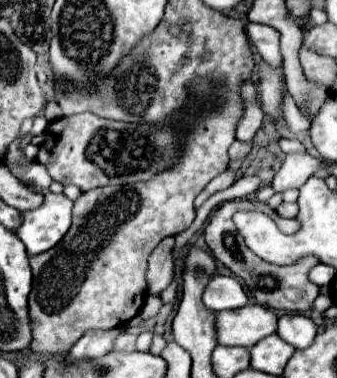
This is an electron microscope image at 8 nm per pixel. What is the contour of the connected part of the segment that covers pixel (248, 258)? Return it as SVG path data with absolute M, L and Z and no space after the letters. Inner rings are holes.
M248 200L224 202L222 206L218 206L214 210L214 214L210 216L210 220L206 224L206 230L204 230L206 244L208 244L210 252L214 254L214 258L218 262L222 262L226 268L230 268L234 272L234 276L244 280L244 284L250 288L250 292L258 300L258 304L268 306L268 308L276 308L276 310L290 310L290 312L312 310L312 304L314 304L314 300L318 296L318 286L314 282L310 282L308 272L310 272L310 268L314 268L318 264L318 260L314 256L306 256L306 258L302 258L302 262L294 262L290 266L276 266L276 264L260 260L256 254L252 254L248 250L248 246L244 244L244 238L236 232L232 216L238 210L262 210L268 216L272 216L272 220L281 227L282 231L286 231L288 234L293 234L300 228L300 222L296 218L292 218L292 220L280 218L274 210L270 210L262 202L254 202L254 204L248 202Z

